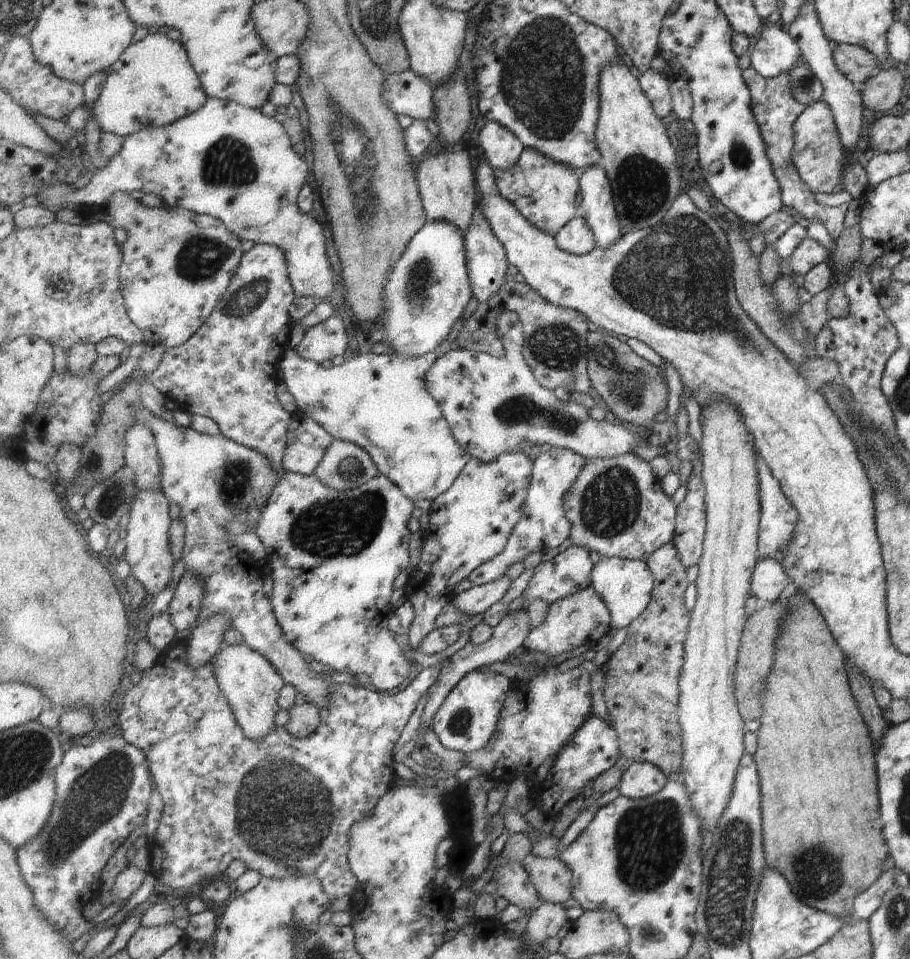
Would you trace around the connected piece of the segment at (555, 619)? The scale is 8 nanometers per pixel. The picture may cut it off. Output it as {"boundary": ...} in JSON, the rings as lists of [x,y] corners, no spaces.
{"boundary":[[[593,585],[548,606],[544,621],[532,629],[525,641],[524,646],[529,652],[545,653],[548,657],[559,656],[587,642],[596,643],[594,641],[609,632],[613,625],[611,611]]]}

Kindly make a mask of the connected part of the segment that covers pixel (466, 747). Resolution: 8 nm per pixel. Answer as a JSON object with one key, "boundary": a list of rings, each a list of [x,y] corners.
{"boundary":[[[477,669],[466,674],[435,713],[432,730],[440,743],[447,749],[464,754],[485,748],[494,736],[510,684],[510,679],[489,669]]]}

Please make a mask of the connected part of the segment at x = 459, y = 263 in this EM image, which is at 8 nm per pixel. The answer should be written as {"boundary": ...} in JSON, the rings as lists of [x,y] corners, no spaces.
{"boundary":[[[427,221],[427,224],[423,226],[421,230],[414,236],[414,240],[410,242],[407,247],[407,254],[403,256],[403,262],[401,260],[395,265],[394,273],[390,275],[390,284],[386,286],[386,314],[381,320],[383,331],[385,334],[385,339],[390,343],[389,347],[395,350],[402,357],[408,358],[408,356],[422,357],[427,353],[433,352],[443,340],[447,340],[449,332],[453,330],[455,322],[465,314],[467,310],[467,304],[471,302],[471,298],[474,296],[474,287],[470,281],[470,271],[467,266],[466,259],[466,239],[464,232],[453,223],[444,221]]]}

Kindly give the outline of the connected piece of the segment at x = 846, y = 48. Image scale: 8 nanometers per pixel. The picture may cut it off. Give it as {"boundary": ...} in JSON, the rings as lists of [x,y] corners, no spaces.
{"boundary":[[[831,44],[836,69],[856,87],[862,86],[871,75],[883,69],[878,60],[862,46]]]}

